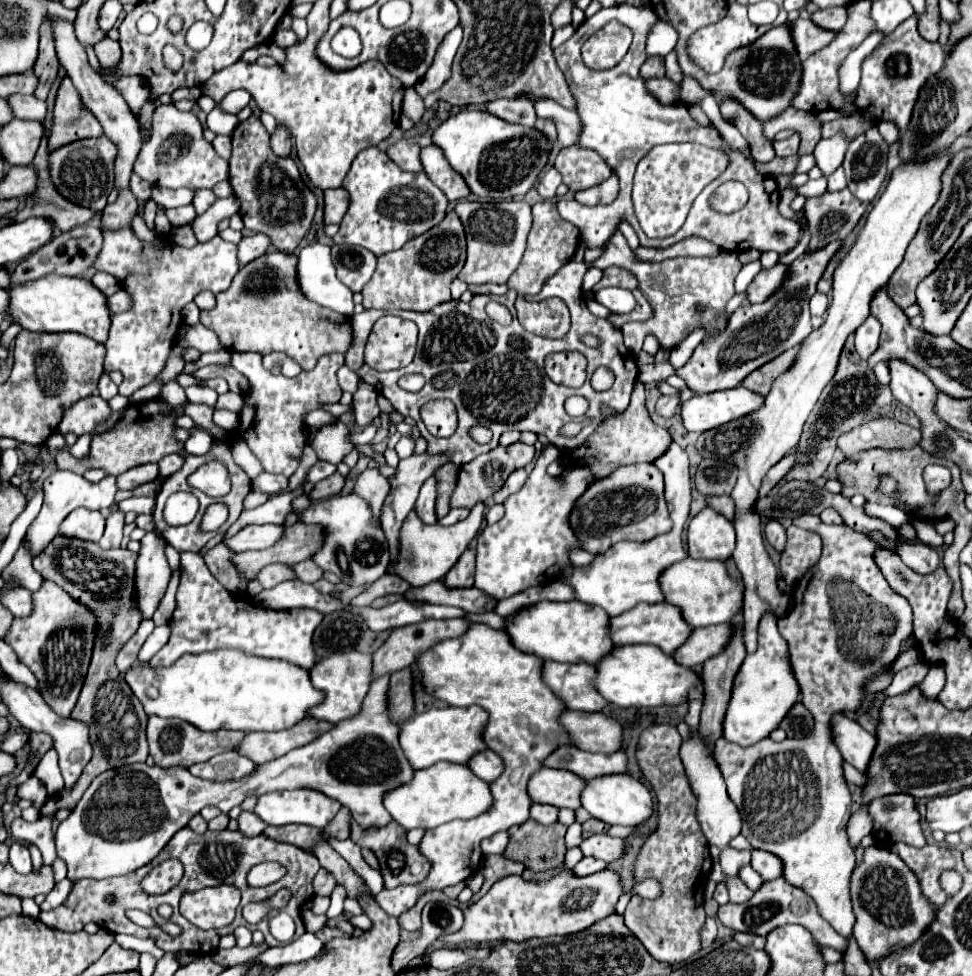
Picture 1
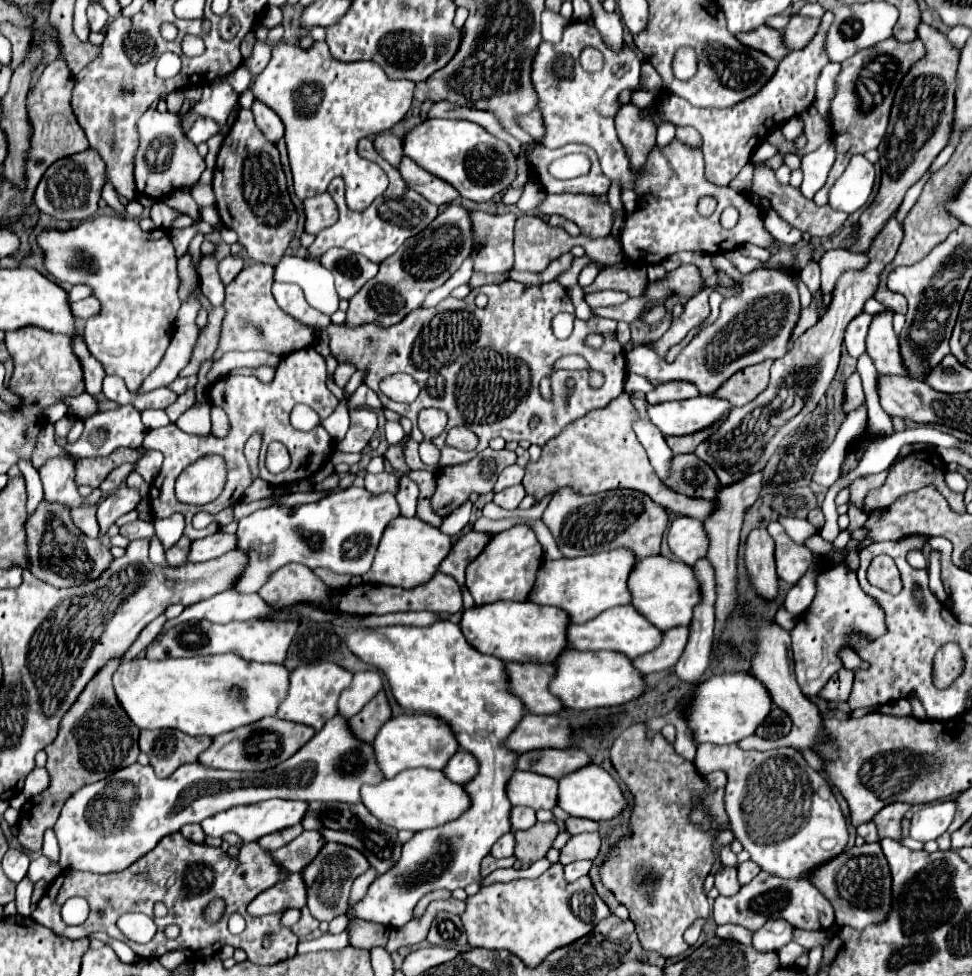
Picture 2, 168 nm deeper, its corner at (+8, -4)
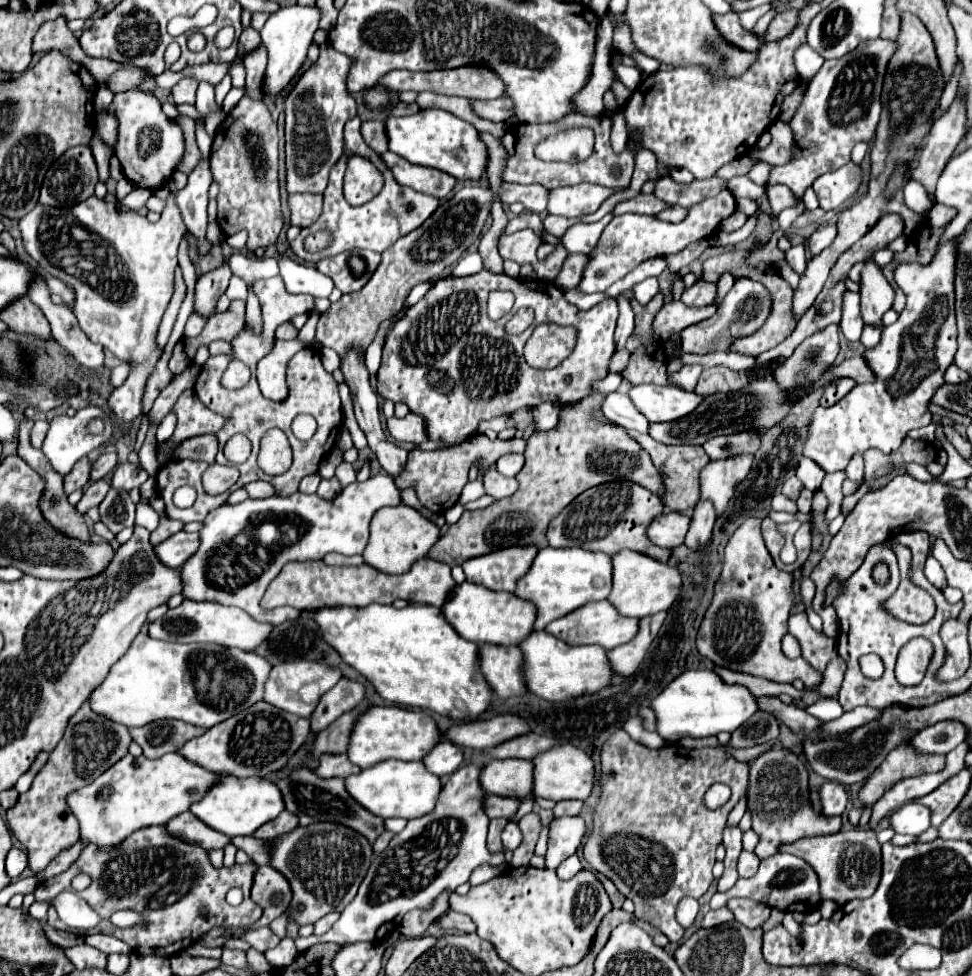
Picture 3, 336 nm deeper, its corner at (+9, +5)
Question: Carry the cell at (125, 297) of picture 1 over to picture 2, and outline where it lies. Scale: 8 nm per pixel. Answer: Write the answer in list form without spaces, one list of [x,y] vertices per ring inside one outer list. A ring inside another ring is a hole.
[[[88,296],[84,300],[78,300],[78,302],[72,302],[70,304],[70,312],[72,312],[72,316],[76,320],[88,320],[98,310],[100,310],[100,304],[98,304],[98,300],[94,296]]]

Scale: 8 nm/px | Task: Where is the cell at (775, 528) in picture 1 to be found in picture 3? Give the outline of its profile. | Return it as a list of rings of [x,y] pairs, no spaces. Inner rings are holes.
[[[749,517],[733,533],[725,547],[723,573],[715,585],[715,597],[705,613],[697,635],[697,649],[719,667],[763,677],[779,683],[801,679],[805,687],[815,687],[821,673],[813,671],[803,659],[789,661],[781,651],[781,639],[787,633],[789,609],[793,605],[793,575],[781,573],[761,535],[761,519]]]

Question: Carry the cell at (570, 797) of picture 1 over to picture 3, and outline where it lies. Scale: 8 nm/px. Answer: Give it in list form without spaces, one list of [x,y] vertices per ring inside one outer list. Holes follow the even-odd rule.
[[[527,759],[489,761],[481,771],[481,785],[491,795],[525,799],[533,795],[533,763]]]

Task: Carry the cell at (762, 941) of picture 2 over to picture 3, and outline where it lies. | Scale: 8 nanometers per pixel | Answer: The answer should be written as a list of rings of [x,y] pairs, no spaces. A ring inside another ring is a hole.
[[[731,899],[729,909],[733,911],[735,919],[749,929],[761,927],[771,915],[769,907],[765,907],[763,903],[751,903],[751,899]]]

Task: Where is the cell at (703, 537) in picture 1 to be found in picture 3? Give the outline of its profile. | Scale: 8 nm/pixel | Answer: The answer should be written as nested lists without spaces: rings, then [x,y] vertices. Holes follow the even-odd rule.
[[[669,511],[667,515],[659,515],[659,519],[653,519],[649,525],[649,539],[659,547],[679,547],[685,541],[687,529],[691,525],[691,517],[679,511]]]

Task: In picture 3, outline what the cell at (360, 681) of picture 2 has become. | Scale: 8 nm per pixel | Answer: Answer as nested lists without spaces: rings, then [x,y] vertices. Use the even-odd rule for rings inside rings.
[[[341,677],[339,683],[321,697],[317,711],[313,711],[311,715],[311,729],[313,731],[325,729],[343,713],[355,709],[363,699],[365,699],[365,687],[355,679]]]

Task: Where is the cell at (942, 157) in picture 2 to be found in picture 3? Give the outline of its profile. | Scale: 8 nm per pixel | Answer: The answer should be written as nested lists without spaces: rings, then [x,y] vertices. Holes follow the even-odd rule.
[[[911,179],[905,185],[905,205],[909,209],[913,209],[915,213],[919,213],[919,215],[925,215],[927,209],[931,209],[931,201],[927,197],[925,187],[919,181],[915,181],[915,179]]]

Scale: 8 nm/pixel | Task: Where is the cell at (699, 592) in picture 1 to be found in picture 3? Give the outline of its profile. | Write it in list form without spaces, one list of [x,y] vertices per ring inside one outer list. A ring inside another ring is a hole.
[[[631,549],[619,551],[611,559],[613,559],[613,591],[609,595],[609,601],[623,615],[643,619],[659,611],[669,611],[679,599],[683,577],[677,567],[671,567],[667,563],[661,563],[649,555],[643,555]]]

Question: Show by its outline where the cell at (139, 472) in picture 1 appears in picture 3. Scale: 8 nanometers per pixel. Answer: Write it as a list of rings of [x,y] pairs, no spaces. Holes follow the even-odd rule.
[[[101,453],[95,461],[93,461],[93,471],[91,471],[91,479],[99,481],[103,479],[107,473],[111,473],[117,467],[117,453]]]

